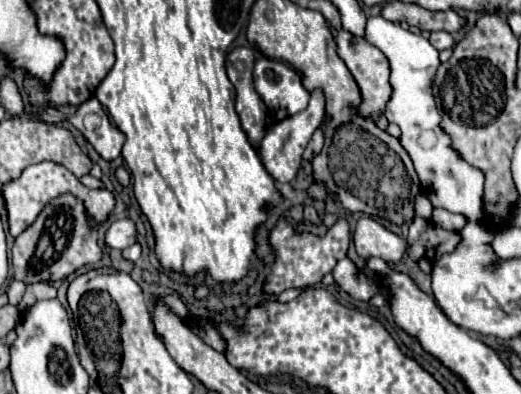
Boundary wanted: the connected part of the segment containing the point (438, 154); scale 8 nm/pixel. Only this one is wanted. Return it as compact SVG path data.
M373 16L367 20L365 40L377 46L391 64L391 86L393 96L387 104L387 120L401 128L401 146L413 160L415 172L419 176L423 194L431 200L435 208L443 208L455 214L463 214L469 222L481 218L481 192L483 192L483 172L465 164L453 148L449 148L449 136L441 132L441 114L435 108L431 78L439 66L439 52L429 44L427 38L413 34L401 24L389 22L383 16Z

